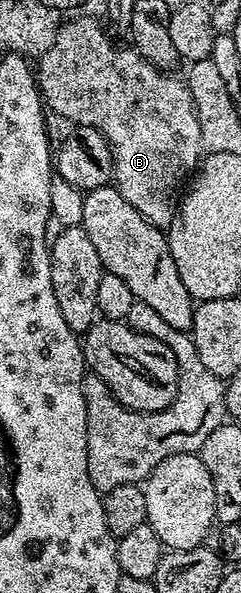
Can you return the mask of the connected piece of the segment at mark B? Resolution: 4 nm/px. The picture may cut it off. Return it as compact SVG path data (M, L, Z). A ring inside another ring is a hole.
M79 18L76 22L71 22L68 26L60 25L57 33L54 35L53 41L42 51L43 59L39 62L39 72L37 68L37 84L41 89L41 98L44 103L55 114L60 114L63 118L68 118L71 124L78 124L81 126L92 126L97 128L103 134L107 135L115 156L115 172L113 175L114 185L117 187L119 194L125 201L133 208L137 208L137 212L141 212L141 216L145 216L145 220L149 220L153 225L160 228L170 227L171 221L177 216L177 202L171 197L175 194L175 189L184 182L185 179L198 167L201 161L201 155L204 153L205 147L202 140L201 124L199 123L198 112L196 110L195 102L191 98L191 90L186 81L178 80L170 73L159 70L153 64L149 64L144 58L140 56L134 48L126 48L122 50L119 46L114 46L112 35L106 30L103 31L97 23L91 18Z

